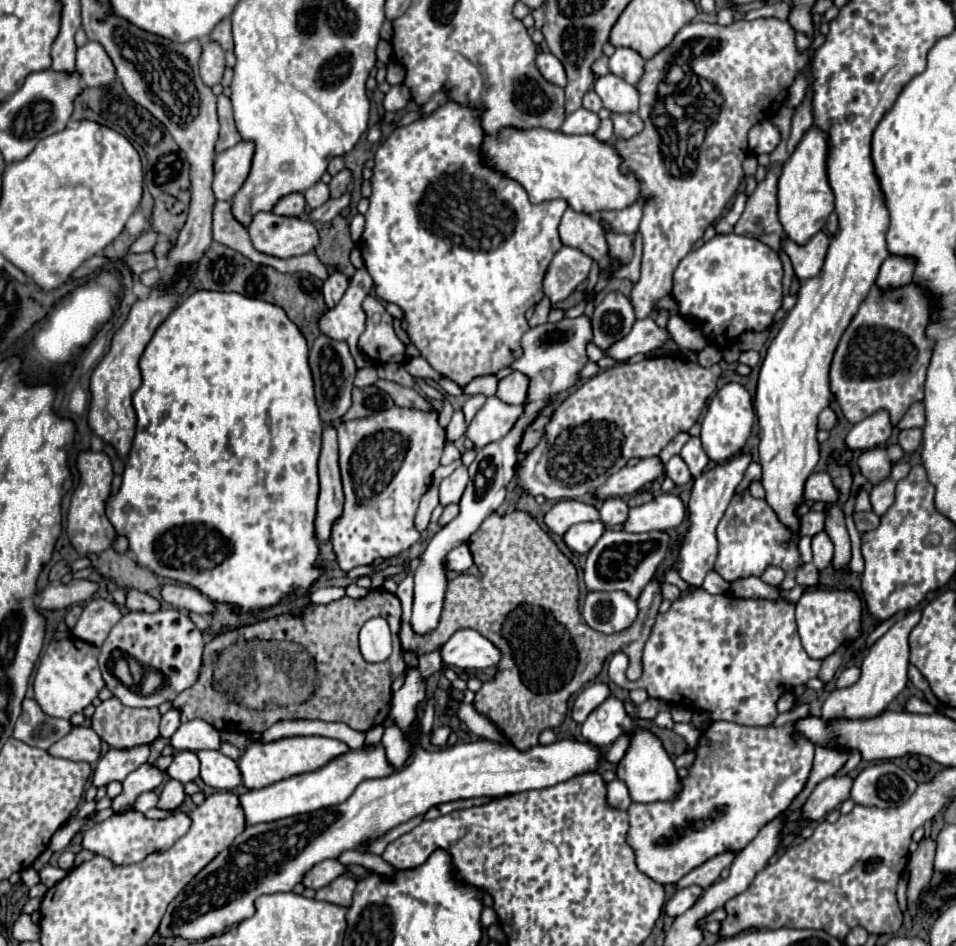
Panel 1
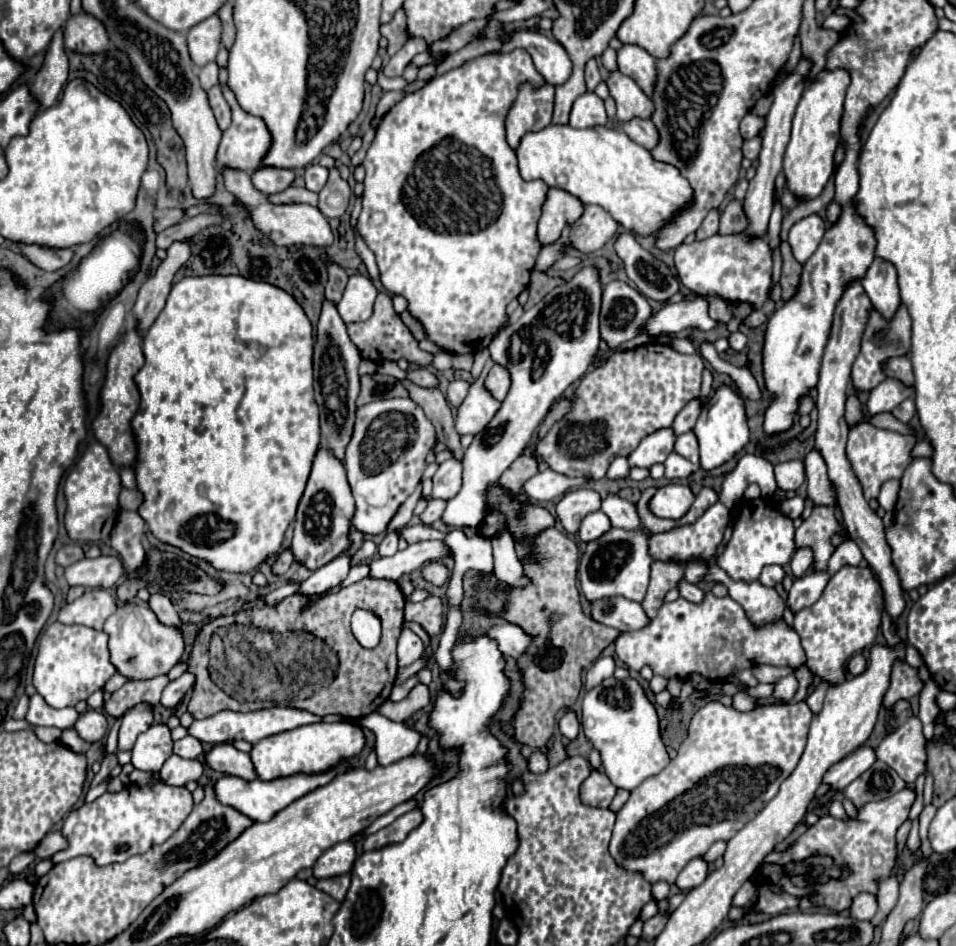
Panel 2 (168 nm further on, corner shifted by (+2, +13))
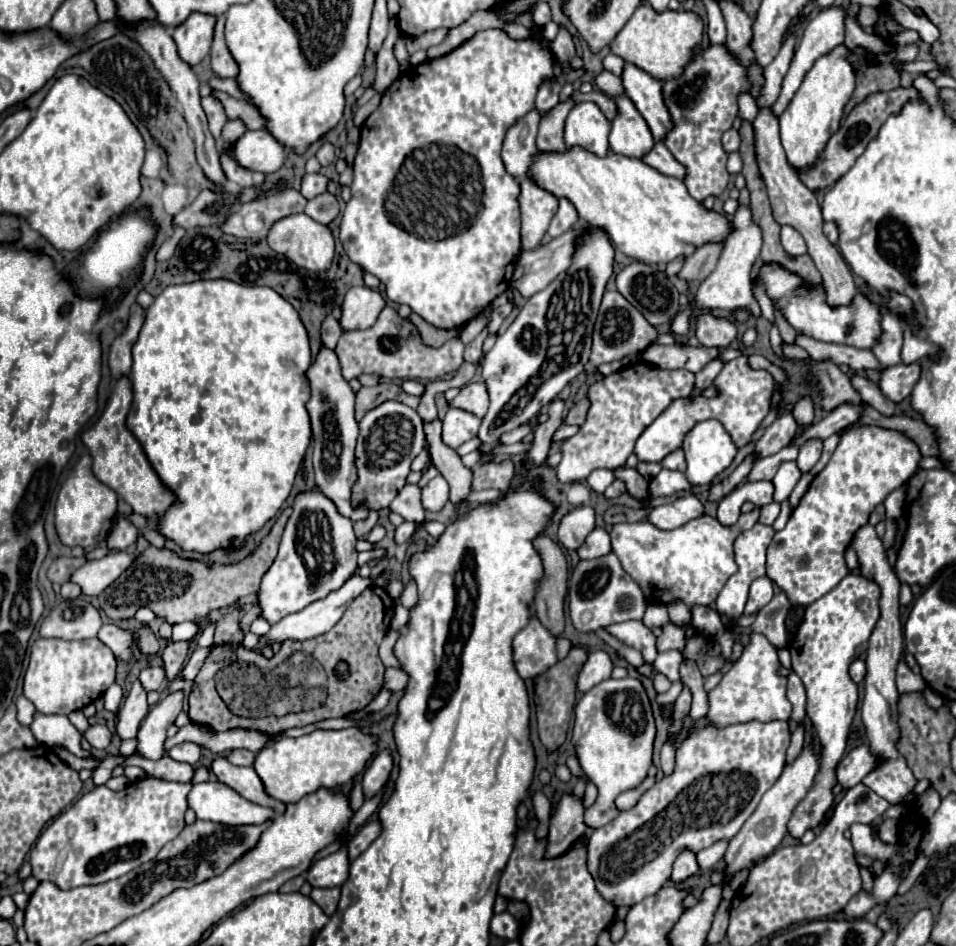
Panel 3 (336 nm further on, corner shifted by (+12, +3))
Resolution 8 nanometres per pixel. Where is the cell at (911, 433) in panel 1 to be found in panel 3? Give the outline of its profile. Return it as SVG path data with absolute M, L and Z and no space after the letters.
M854 373L854 375L850 377L850 383L852 383L852 387L856 389L856 393L858 393L868 405L872 405L874 409L878 409L878 411L884 413L884 415L894 415L896 405L894 405L894 401L890 401L890 399L886 399L886 397L882 395L878 383L874 383L874 381L858 375L858 373Z

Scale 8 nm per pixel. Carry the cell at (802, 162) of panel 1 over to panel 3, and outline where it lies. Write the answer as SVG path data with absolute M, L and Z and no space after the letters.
M842 43L842 45L834 47L830 53L816 59L812 69L804 75L802 85L790 99L788 107L780 115L782 147L786 151L790 165L796 169L812 167L812 163L818 159L820 151L824 149L824 143L828 143L828 139L840 125L844 107L850 101L854 87L856 87L854 67L848 61L848 57L850 57L850 51Z

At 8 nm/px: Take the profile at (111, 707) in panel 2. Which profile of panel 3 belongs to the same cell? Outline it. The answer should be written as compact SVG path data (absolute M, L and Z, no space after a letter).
M146 667L142 669L142 683L146 691L156 691L164 681L164 667Z

